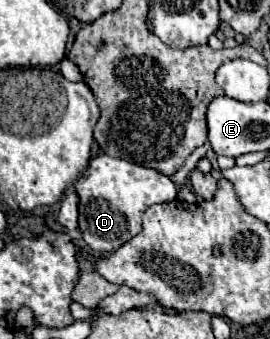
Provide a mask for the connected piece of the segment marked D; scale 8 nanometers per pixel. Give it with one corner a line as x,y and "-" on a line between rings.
98,155
90,161
86,173
76,183
76,191
80,195
82,239
98,255
116,251
138,235
142,231
142,213
150,205
176,199
176,185
168,175
110,155

